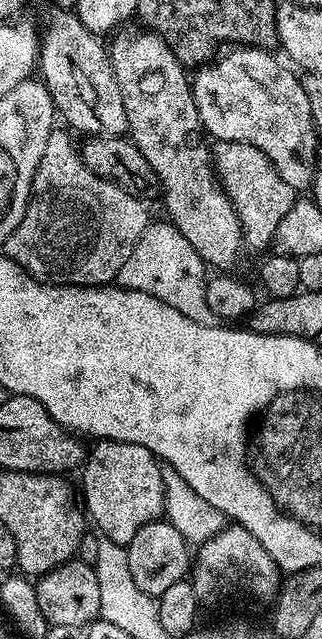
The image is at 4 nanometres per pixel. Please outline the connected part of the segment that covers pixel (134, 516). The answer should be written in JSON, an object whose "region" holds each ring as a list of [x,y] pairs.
{"region":[[[99,440],[95,445],[98,446],[91,453],[89,450],[80,469],[80,497],[89,520],[98,524],[97,532],[102,535],[133,535],[140,531],[140,527],[159,520],[166,508],[166,488],[162,485],[163,466],[154,452],[127,441]]]}

